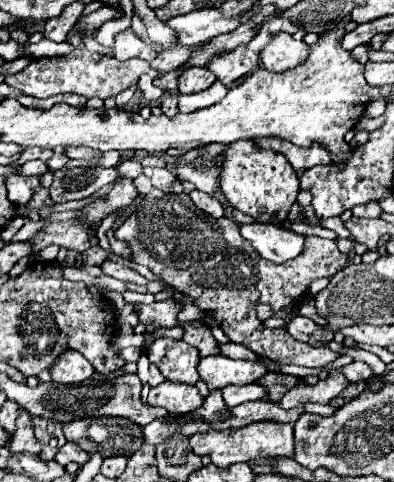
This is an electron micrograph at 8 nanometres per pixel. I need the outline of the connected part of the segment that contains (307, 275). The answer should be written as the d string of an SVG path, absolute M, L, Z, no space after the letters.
M151 189L143 197L137 209L115 229L115 239L129 245L133 263L149 267L171 287L191 295L203 311L215 313L215 317L225 323L221 329L231 341L279 361L281 365L325 367L341 357L331 349L297 343L285 329L265 329L251 307L253 301L269 303L273 311L285 305L295 305L305 297L313 279L333 277L349 261L349 255L341 253L335 241L307 235L301 255L277 265L265 261L249 241L241 237L235 221L227 217L215 219L201 213L185 193L171 195L159 189Z

